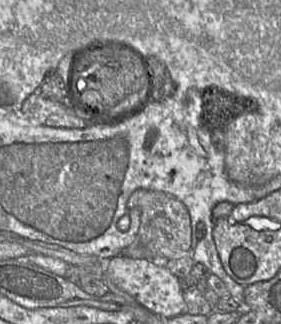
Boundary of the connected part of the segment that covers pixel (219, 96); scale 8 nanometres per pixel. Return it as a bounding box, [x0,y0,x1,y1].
[202,88,254,130]

